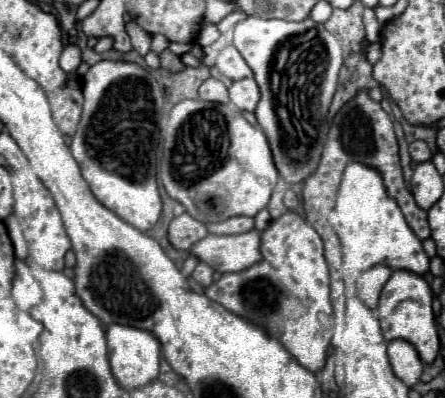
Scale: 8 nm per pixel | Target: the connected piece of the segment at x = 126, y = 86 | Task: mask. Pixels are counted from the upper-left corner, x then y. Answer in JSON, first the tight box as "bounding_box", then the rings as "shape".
{"bounding_box":[71,60,163,230],"shape":[[[101,60],[83,76],[83,114],[71,140],[71,154],[93,196],[137,230],[149,230],[161,214],[155,182],[155,152],[163,92],[149,70],[129,62]]]}

